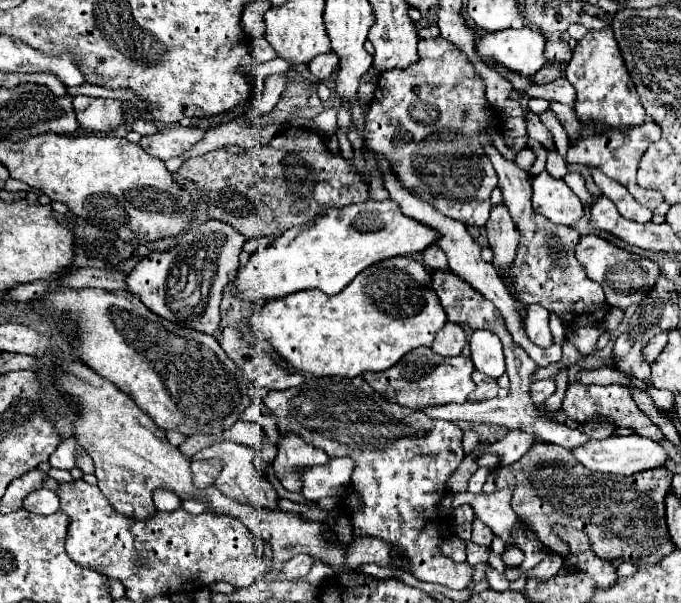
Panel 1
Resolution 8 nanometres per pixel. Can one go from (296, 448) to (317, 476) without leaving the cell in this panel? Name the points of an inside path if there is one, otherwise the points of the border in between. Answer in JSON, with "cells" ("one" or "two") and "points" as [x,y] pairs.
{"cells":"two","points":[[301,494],[301,490],[303,489],[303,484],[301,482],[301,472],[307,468],[323,465],[324,463],[327,463],[331,458]]}

